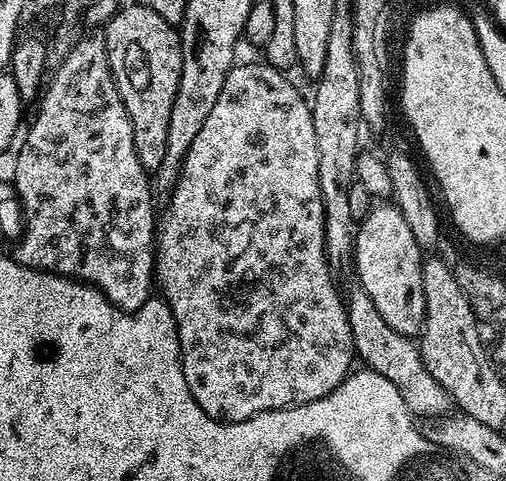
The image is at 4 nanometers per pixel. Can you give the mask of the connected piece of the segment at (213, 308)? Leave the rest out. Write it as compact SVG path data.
M259 62L259 64L242 64L235 63L231 68L228 78L224 78L224 90L220 90L220 98L216 98L216 106L212 106L212 114L208 114L208 119L204 122L204 127L200 130L200 134L196 134L192 146L188 146L188 154L182 163L182 170L178 181L174 183L172 191L169 193L170 205L166 208L166 213L161 213L160 219L156 224L156 255L154 257L154 274L156 277L156 288L160 291L161 299L166 301L166 305L172 310L174 321L178 327L178 350L180 353L180 371L184 374L184 382L188 382L188 390L192 394L192 398L196 398L196 402L200 406L200 410L204 410L204 414L208 414L213 420L220 420L227 424L235 424L241 420L251 420L256 414L261 412L271 412L277 408L290 408L294 404L307 404L308 402L316 402L320 398L324 398L332 390L336 390L336 386L340 386L346 381L346 377L352 371L352 363L356 360L354 351L352 328L349 326L349 316L346 313L343 293L338 293L338 288L334 285L336 279L335 273L330 267L328 258L326 257L326 242L324 238L324 214L322 213L322 195L320 194L320 154L316 150L316 126L312 126L312 114L310 113L310 104L304 97L298 93L296 85L290 81L289 75L283 74L271 64Z

